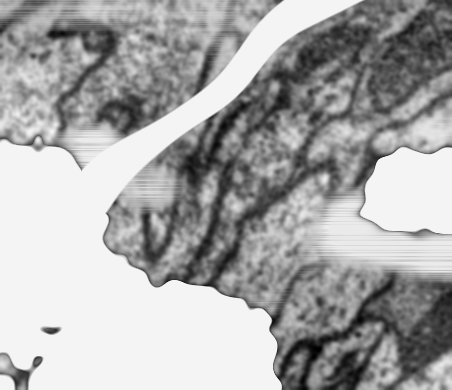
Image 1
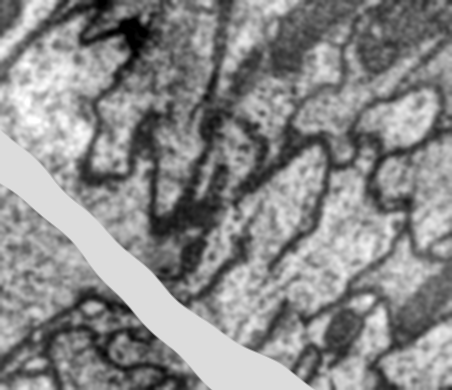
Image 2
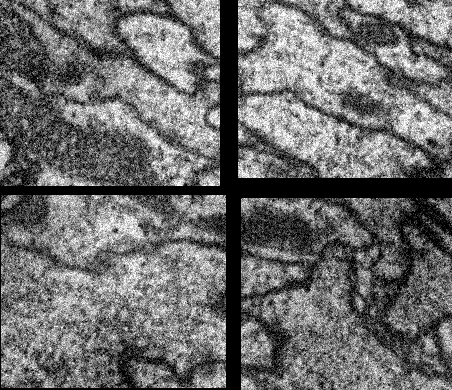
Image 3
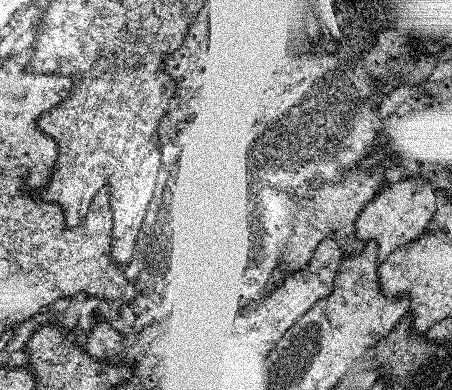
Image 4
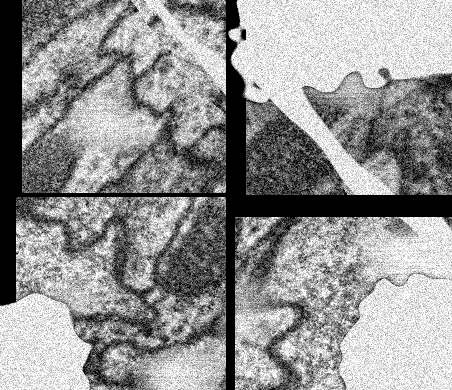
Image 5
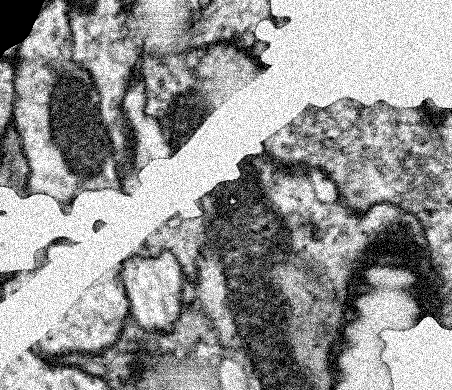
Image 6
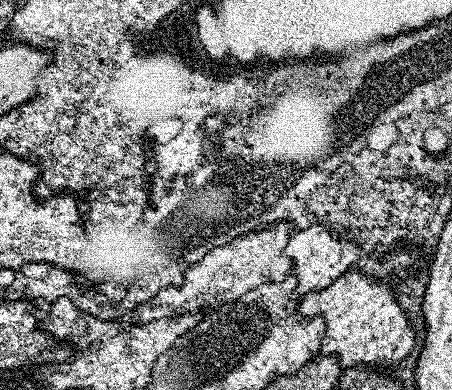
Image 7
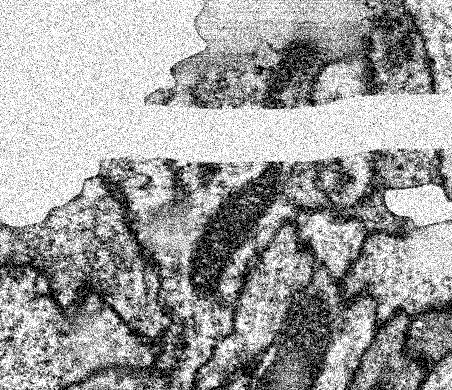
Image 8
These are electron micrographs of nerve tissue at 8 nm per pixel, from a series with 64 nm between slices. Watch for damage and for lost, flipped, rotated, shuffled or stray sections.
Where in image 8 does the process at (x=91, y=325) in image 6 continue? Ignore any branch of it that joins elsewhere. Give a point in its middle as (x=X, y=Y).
(x=413, y=275)

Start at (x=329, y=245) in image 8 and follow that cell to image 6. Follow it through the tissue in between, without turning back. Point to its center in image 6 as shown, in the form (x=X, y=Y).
(x=151, y=286)

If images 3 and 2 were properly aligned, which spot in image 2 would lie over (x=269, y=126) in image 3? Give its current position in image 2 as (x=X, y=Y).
(x=282, y=195)

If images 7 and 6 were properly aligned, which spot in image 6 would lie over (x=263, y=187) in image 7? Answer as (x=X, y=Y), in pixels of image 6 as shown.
(x=231, y=245)

